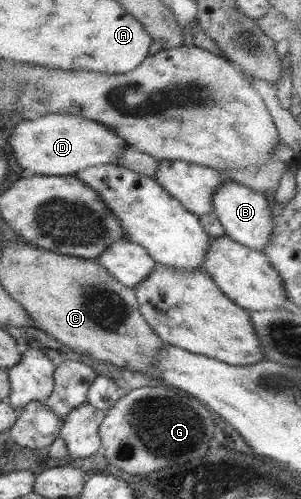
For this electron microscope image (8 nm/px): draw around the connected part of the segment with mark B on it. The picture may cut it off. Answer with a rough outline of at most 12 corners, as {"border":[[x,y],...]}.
{"border":[[226,180],[215,214],[230,238],[262,252],[275,237],[266,195]]}

